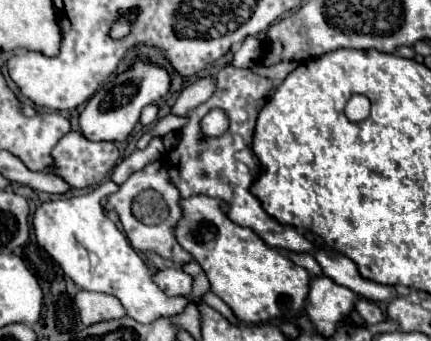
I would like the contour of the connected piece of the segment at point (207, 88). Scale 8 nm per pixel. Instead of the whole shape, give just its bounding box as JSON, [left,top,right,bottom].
[171,79,215,115]

